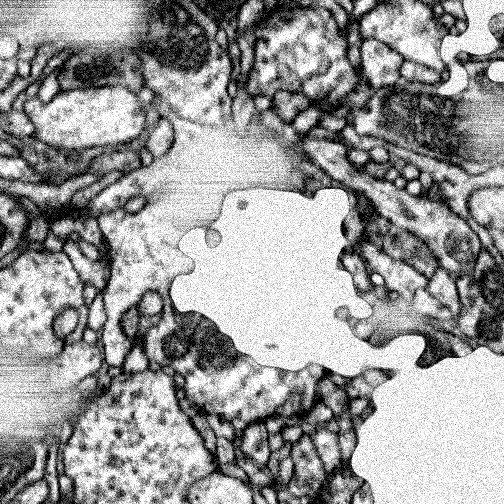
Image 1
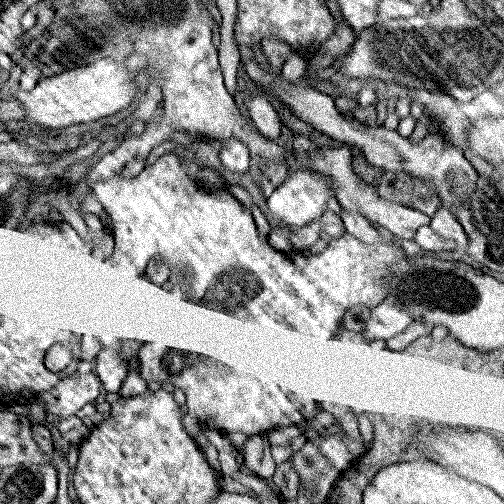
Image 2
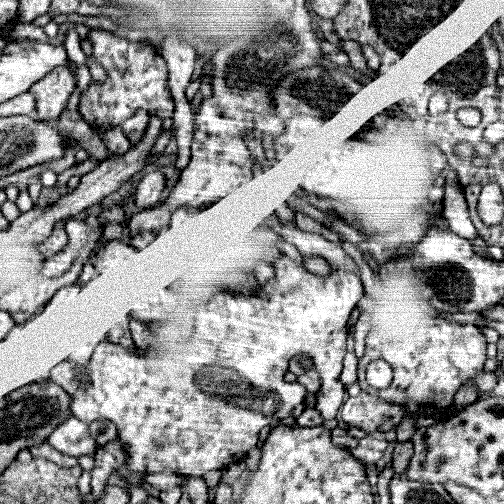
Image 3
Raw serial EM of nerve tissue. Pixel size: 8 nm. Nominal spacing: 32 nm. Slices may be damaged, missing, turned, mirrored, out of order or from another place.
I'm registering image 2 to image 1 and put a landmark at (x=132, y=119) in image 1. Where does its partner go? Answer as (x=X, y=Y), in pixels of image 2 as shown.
(x=118, y=89)

